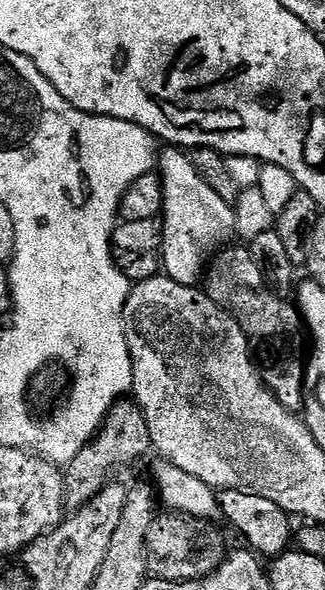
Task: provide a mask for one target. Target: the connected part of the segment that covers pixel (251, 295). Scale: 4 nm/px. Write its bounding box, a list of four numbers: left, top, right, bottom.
[204,247,308,411]

